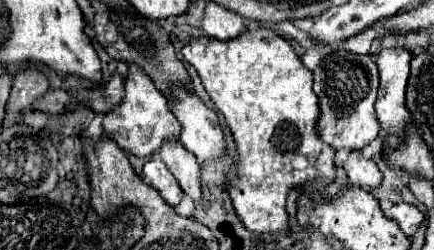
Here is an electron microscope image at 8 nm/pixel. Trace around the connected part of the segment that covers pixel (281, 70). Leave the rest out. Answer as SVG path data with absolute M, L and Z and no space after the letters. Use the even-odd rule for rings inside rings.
M256 28L254 32L248 32L248 30L246 30L246 32L242 32L240 36L230 38L230 40L216 40L216 38L206 38L206 36L202 36L202 38L196 38L194 44L184 46L184 48L182 48L182 56L186 58L186 62L190 62L190 64L196 68L196 72L198 72L198 76L200 76L206 92L210 94L214 106L224 114L226 124L228 124L228 128L230 128L230 132L232 132L232 136L234 136L234 140L236 140L236 146L238 146L240 156L238 156L238 162L232 166L232 170L230 170L230 174L228 174L228 178L230 178L230 190L228 190L228 192L230 192L230 198L232 198L232 202L234 202L236 214L238 214L240 220L246 224L246 228L252 230L252 232L258 232L258 234L262 234L262 232L286 232L286 228L288 228L288 212L286 212L286 194L288 194L288 190L294 188L294 186L302 186L302 184L306 184L306 182L314 180L314 178L328 178L328 180L334 178L334 162L332 162L334 150L332 150L330 146L326 146L326 144L318 138L318 134L314 132L314 128L316 128L316 118L318 118L318 98L316 98L316 94L314 94L314 90L312 90L312 72L302 66L302 62L300 62L300 58L296 56L294 48L292 48L282 36L278 36L276 32L272 32L272 30L268 30L268 28ZM300 158L304 158L308 164L306 164L306 166L298 166L296 160L300 160Z

